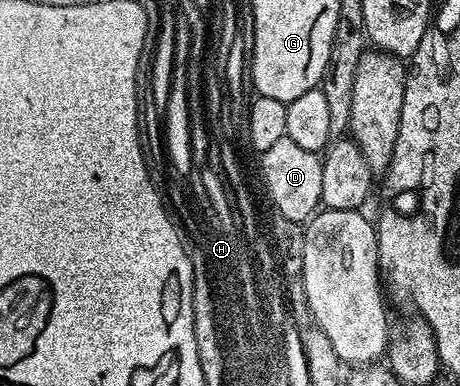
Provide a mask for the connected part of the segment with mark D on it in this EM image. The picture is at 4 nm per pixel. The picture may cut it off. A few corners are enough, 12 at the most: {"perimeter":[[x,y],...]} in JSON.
{"perimeter":[[287,136],[259,155],[263,193],[287,219],[321,209],[322,158]]}

